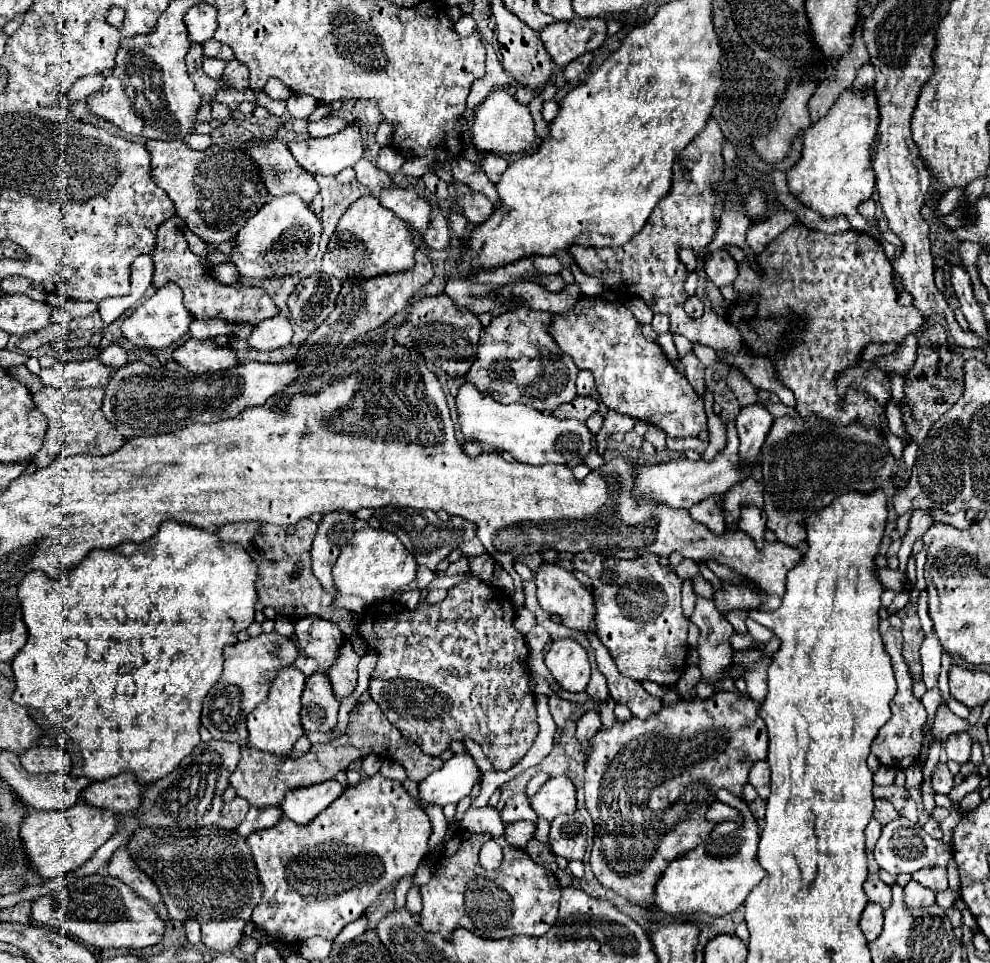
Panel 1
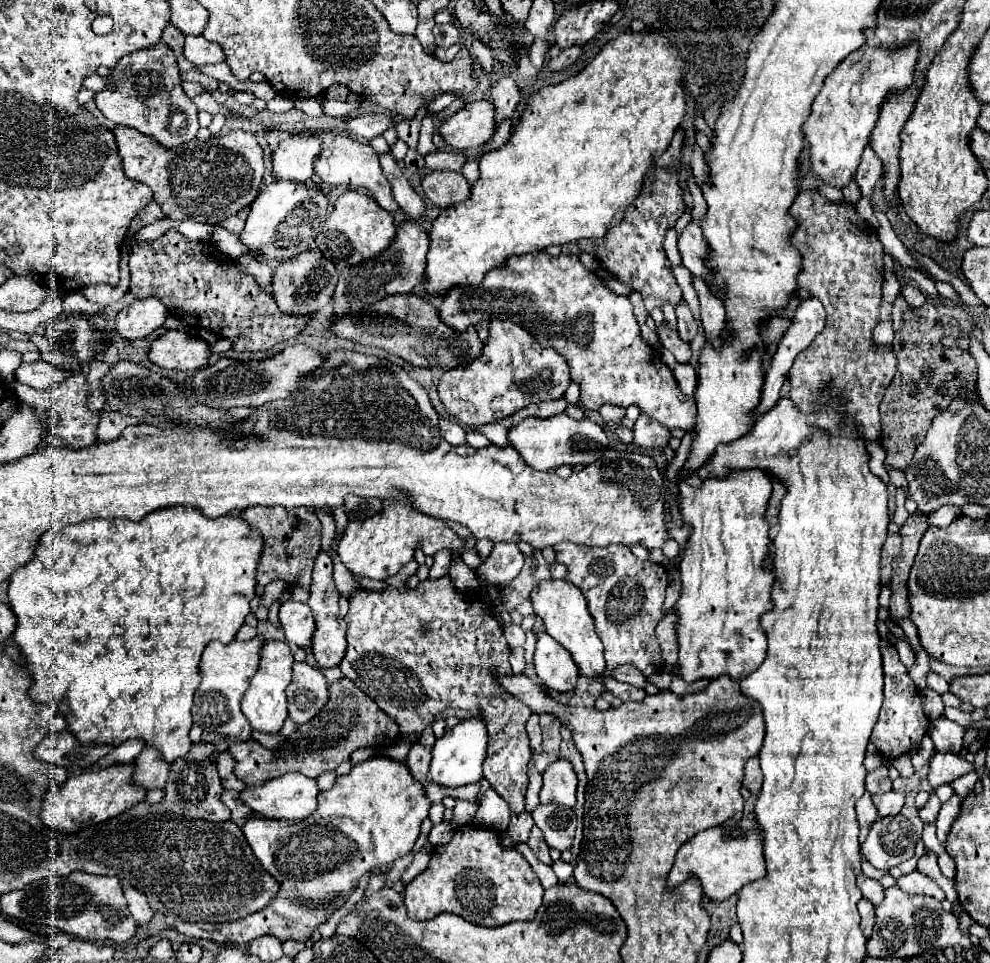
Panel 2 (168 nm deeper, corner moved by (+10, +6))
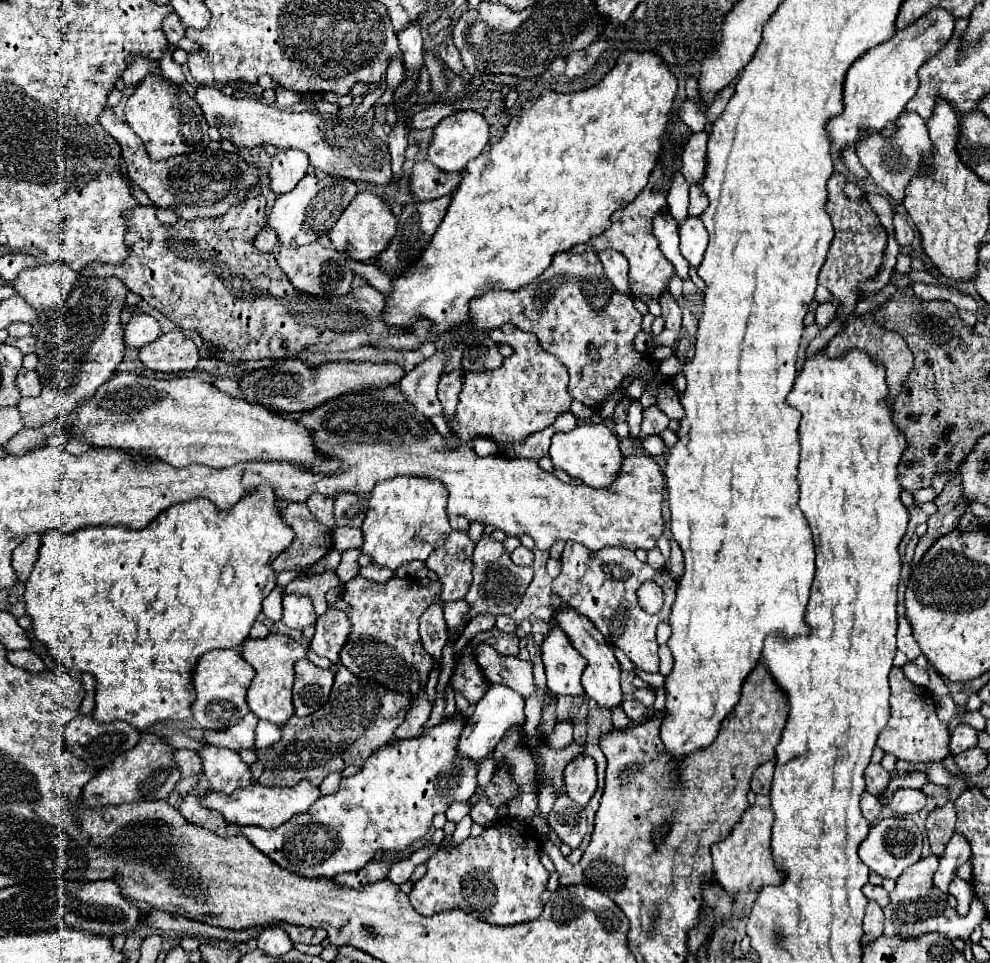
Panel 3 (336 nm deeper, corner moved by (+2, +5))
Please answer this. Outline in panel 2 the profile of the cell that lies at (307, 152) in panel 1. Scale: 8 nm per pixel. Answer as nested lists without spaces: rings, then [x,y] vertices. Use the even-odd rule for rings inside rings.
[[[302,131],[280,141],[272,153],[274,177],[304,183],[314,175],[314,157],[322,151],[322,139],[312,131]]]

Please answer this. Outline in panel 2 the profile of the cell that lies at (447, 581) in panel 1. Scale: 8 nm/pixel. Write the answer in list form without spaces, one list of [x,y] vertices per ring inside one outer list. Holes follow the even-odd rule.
[[[496,543],[484,563],[474,569],[480,585],[508,585],[522,569],[524,555],[516,543]]]

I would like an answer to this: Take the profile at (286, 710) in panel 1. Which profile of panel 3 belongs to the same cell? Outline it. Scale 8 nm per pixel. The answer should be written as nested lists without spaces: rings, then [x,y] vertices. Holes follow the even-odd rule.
[[[270,634],[266,638],[254,640],[248,638],[240,650],[244,660],[254,666],[256,674],[250,682],[246,702],[252,714],[260,720],[268,720],[272,724],[282,726],[292,714],[292,682],[294,682],[294,662],[300,658],[306,658],[306,646],[300,642],[294,642],[290,636],[284,634]]]

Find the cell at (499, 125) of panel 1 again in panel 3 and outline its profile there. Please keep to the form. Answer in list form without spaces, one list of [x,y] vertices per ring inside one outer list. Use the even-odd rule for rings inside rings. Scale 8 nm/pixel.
[[[462,110],[456,112],[450,118],[440,120],[434,126],[434,138],[428,146],[428,162],[432,162],[434,166],[438,166],[444,172],[460,172],[464,170],[464,166],[474,160],[488,144],[488,122],[482,114],[472,112],[472,110]]]

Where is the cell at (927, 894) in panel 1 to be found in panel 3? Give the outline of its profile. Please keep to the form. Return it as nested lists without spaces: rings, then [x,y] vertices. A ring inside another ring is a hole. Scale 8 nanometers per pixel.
[[[954,830],[948,846],[946,846],[946,852],[940,856],[940,866],[934,874],[934,886],[940,888],[944,894],[948,892],[948,884],[950,880],[956,876],[956,868],[970,862],[970,844],[966,842],[966,838],[962,834],[958,834]]]

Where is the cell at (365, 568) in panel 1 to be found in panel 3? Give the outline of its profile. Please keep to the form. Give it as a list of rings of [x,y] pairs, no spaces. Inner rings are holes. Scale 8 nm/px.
[[[398,476],[378,482],[370,492],[368,514],[362,524],[364,546],[362,554],[374,558],[374,564],[396,570],[412,560],[426,560],[430,552],[450,534],[450,522],[446,514],[446,488],[442,482],[434,482],[418,476]]]

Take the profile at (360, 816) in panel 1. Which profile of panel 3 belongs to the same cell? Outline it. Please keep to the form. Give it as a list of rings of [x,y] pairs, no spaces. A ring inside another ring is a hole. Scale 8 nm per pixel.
[[[456,712],[452,718],[444,718],[426,734],[390,742],[374,752],[356,776],[344,778],[336,794],[320,796],[310,806],[310,810],[290,818],[286,824],[274,830],[244,826],[242,834],[278,866],[308,878],[334,878],[340,872],[360,870],[362,866],[366,866],[366,862],[374,858],[376,850],[404,850],[406,846],[422,840],[428,834],[432,826],[432,816],[436,812],[446,812],[452,802],[468,802],[478,790],[478,766],[474,766],[474,762],[466,762],[466,758],[458,754],[458,738],[464,724],[464,716]]]

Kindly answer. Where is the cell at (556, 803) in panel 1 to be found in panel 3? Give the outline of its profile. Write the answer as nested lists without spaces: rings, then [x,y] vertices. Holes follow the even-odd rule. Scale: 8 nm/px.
[[[578,756],[564,770],[566,796],[570,796],[580,806],[586,806],[596,792],[596,762],[590,756]]]

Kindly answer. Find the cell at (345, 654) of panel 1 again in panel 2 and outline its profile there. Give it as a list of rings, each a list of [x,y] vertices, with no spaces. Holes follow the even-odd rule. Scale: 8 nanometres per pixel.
[[[320,549],[318,557],[314,561],[308,605],[310,605],[310,609],[314,613],[314,619],[316,619],[316,633],[314,633],[314,641],[312,641],[312,653],[316,657],[316,663],[322,669],[338,667],[342,657],[346,655],[346,625],[344,625],[342,617],[338,615],[338,599],[340,599],[340,593],[338,593],[338,589],[332,581],[332,559],[330,559],[328,551]]]

